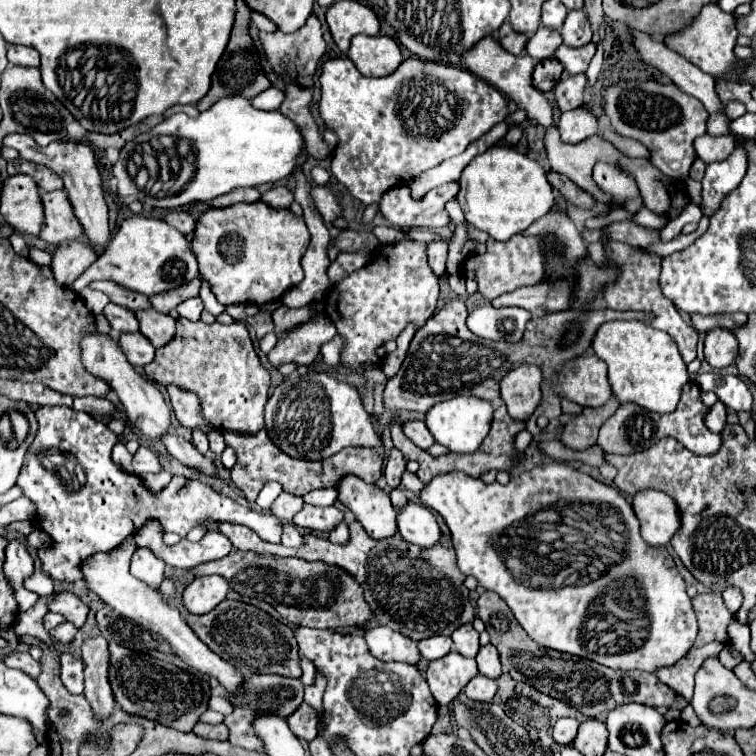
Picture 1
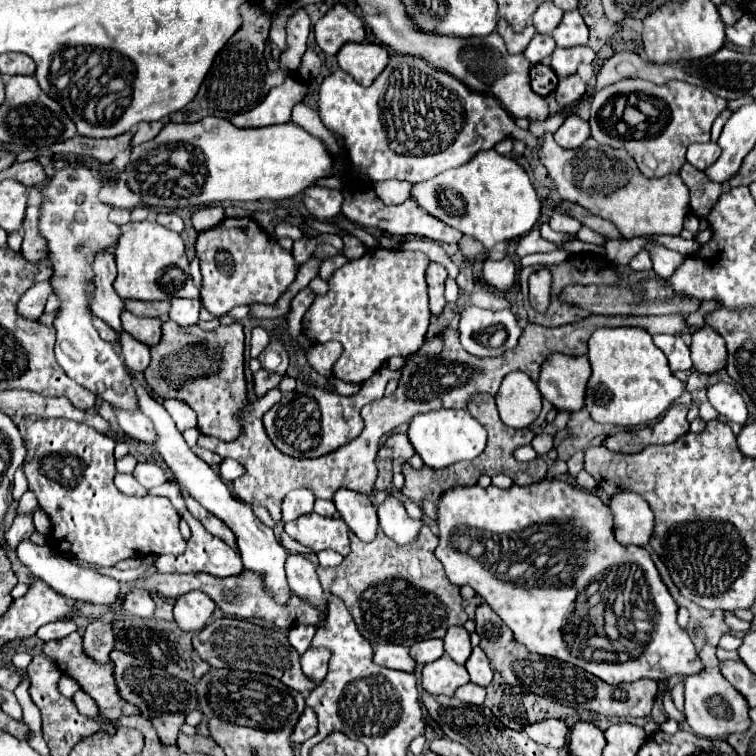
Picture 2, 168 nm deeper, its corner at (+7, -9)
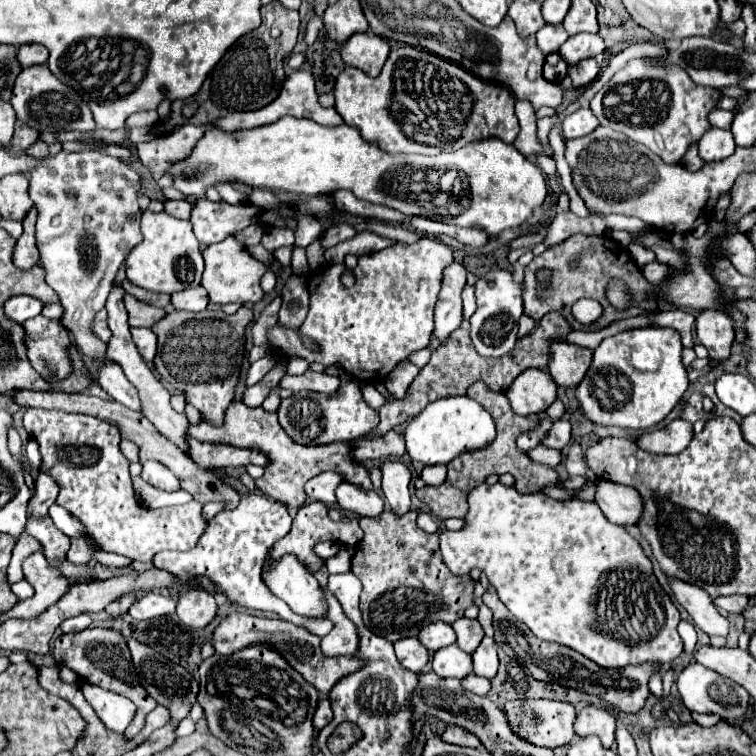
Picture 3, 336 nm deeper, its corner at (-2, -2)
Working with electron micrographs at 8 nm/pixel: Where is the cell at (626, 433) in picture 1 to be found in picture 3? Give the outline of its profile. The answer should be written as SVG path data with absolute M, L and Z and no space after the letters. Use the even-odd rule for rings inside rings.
M673 419L663 429L653 429L643 433L635 443L641 449L647 449L651 453L679 453L683 451L689 441L693 439L693 423L687 419Z

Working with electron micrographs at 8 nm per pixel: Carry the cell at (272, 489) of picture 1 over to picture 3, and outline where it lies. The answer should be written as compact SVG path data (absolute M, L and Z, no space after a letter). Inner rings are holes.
M253 493L251 497L243 497L241 505L233 511L221 511L217 513L205 527L203 535L199 537L197 545L187 551L161 551L153 557L153 565L159 569L167 569L179 579L187 581L195 575L207 575L211 581L215 581L219 593L223 593L229 601L235 601L249 609L259 611L275 611L281 619L291 621L295 625L305 627L309 633L317 637L325 637L331 631L329 619L313 619L313 617L301 617L293 613L281 599L277 599L267 585L261 579L261 567L267 551L273 547L273 543L281 537L285 537L291 529L291 515L287 513L285 505L273 501L271 497Z

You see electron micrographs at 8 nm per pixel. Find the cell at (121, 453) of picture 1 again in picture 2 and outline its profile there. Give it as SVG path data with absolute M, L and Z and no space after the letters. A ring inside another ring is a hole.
M116 474L114 482L120 488L120 492L124 492L128 496L146 496L148 494L148 490L144 486L140 486L132 474Z

